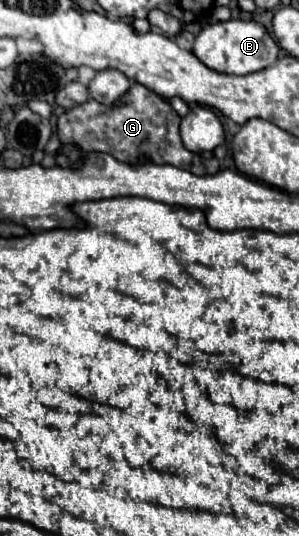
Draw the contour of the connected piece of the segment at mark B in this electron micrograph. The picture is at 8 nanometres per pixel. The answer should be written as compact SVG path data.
M230 19L220 21L212 25L204 25L202 33L194 41L192 53L210 69L218 73L230 73L230 75L248 75L260 69L266 69L276 63L280 47L270 37L266 27L258 21L244 21L244 19Z

